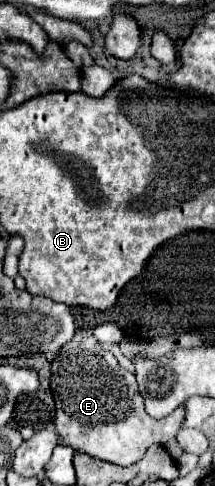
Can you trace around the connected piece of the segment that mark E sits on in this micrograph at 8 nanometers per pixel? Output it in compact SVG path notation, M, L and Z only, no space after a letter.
M79 331L51 363L51 389L57 403L55 427L61 443L89 457L129 467L137 463L151 445L173 441L183 425L185 407L177 407L171 415L153 419L143 405L143 397L135 387L135 375L125 371L117 357L101 347L91 333Z

